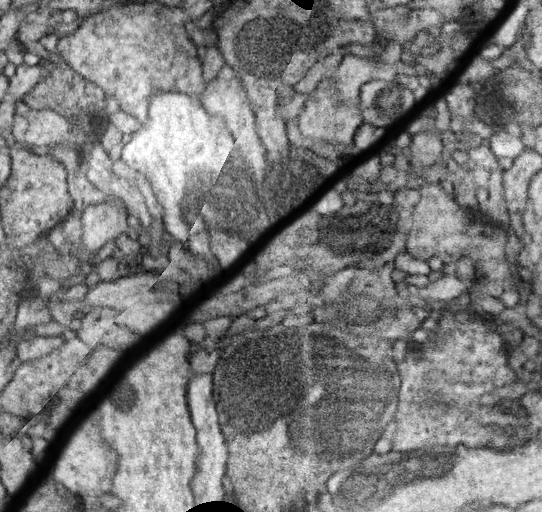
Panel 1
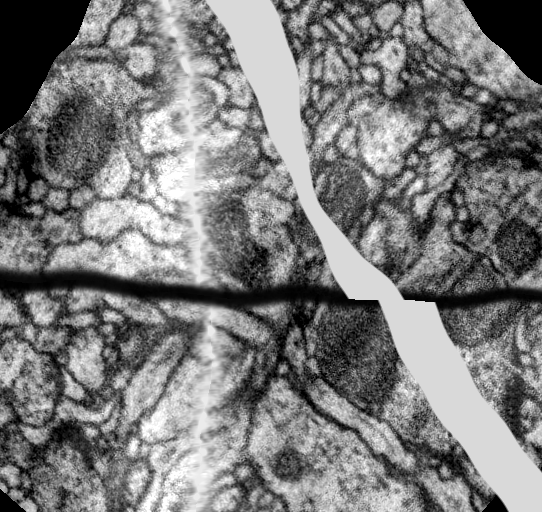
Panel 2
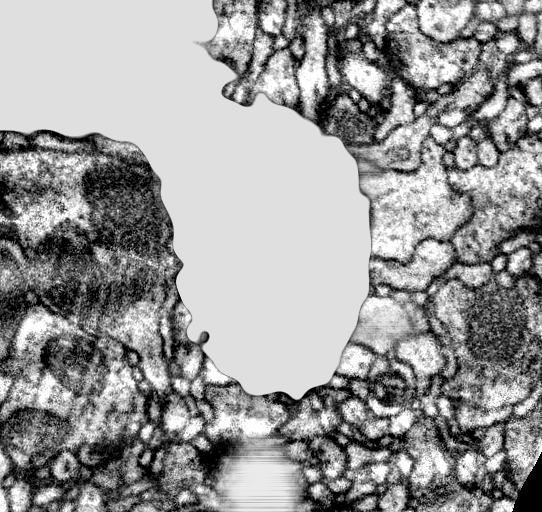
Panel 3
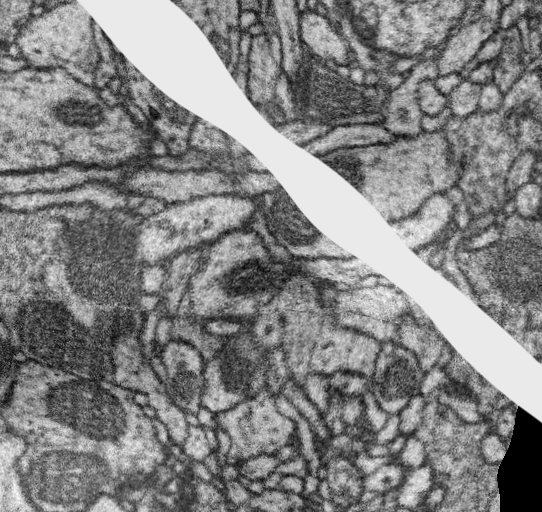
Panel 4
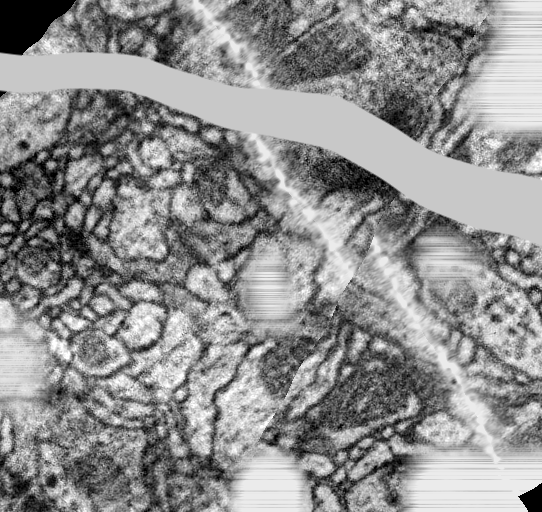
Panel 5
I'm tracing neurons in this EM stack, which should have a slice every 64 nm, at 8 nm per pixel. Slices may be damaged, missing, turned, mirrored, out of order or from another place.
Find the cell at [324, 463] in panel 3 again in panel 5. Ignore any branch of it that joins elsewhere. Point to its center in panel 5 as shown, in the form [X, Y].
[35, 267]

